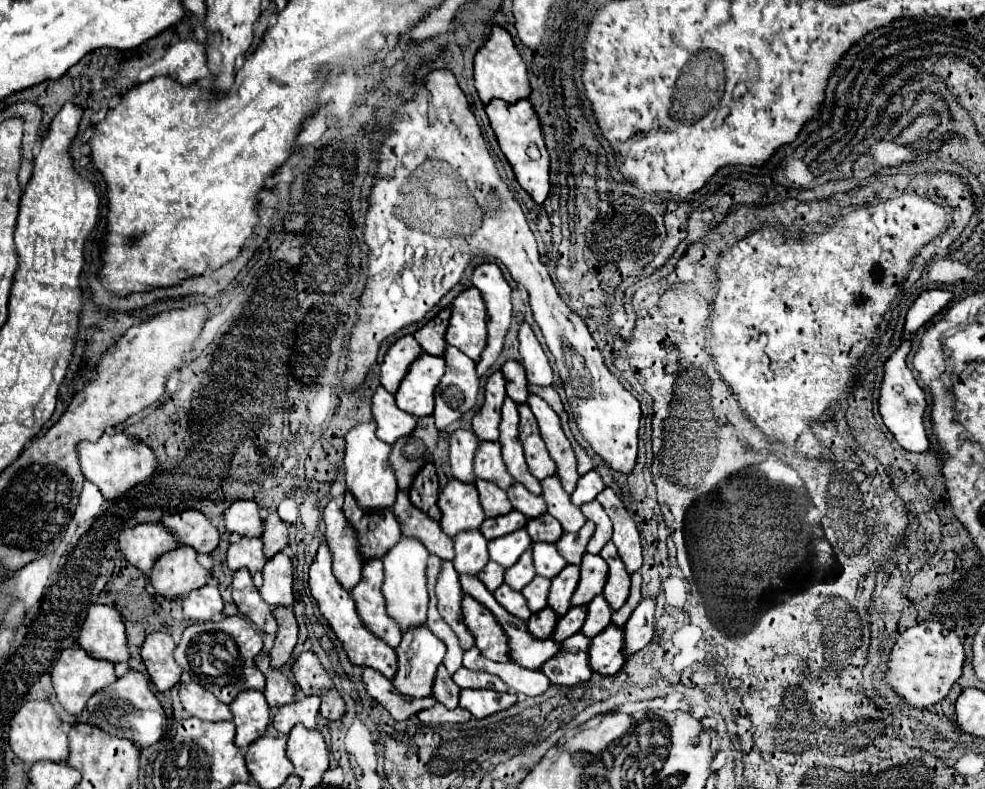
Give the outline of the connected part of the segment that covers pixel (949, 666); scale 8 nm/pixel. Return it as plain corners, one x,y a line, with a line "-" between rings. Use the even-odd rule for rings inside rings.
921,621
897,639
891,651
887,683
909,705
925,709
941,701
949,693
951,685
961,677
963,663
965,647
957,633
941,621

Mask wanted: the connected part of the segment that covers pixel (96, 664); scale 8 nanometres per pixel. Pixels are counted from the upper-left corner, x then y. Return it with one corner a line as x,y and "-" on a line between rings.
65,649
59,655
59,659
57,659
57,663
51,671
51,683
53,683
53,689
55,689
57,701
71,715
83,713
89,697
93,697
97,691
101,691
103,687
107,687
115,681
117,681
117,677
115,677
115,671
113,671
113,663
93,659
83,649

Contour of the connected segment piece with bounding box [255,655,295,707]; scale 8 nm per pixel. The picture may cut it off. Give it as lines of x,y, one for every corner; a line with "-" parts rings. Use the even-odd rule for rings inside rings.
257,655
255,663
257,663
257,667
261,667
263,675
267,677
265,697
267,697
269,707
281,707
281,705
293,703
295,685
289,681
289,677
285,673
281,673
279,669
273,669
271,659
267,655

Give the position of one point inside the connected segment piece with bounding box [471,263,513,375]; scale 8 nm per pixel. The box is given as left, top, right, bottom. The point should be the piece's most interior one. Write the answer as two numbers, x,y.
488,278

